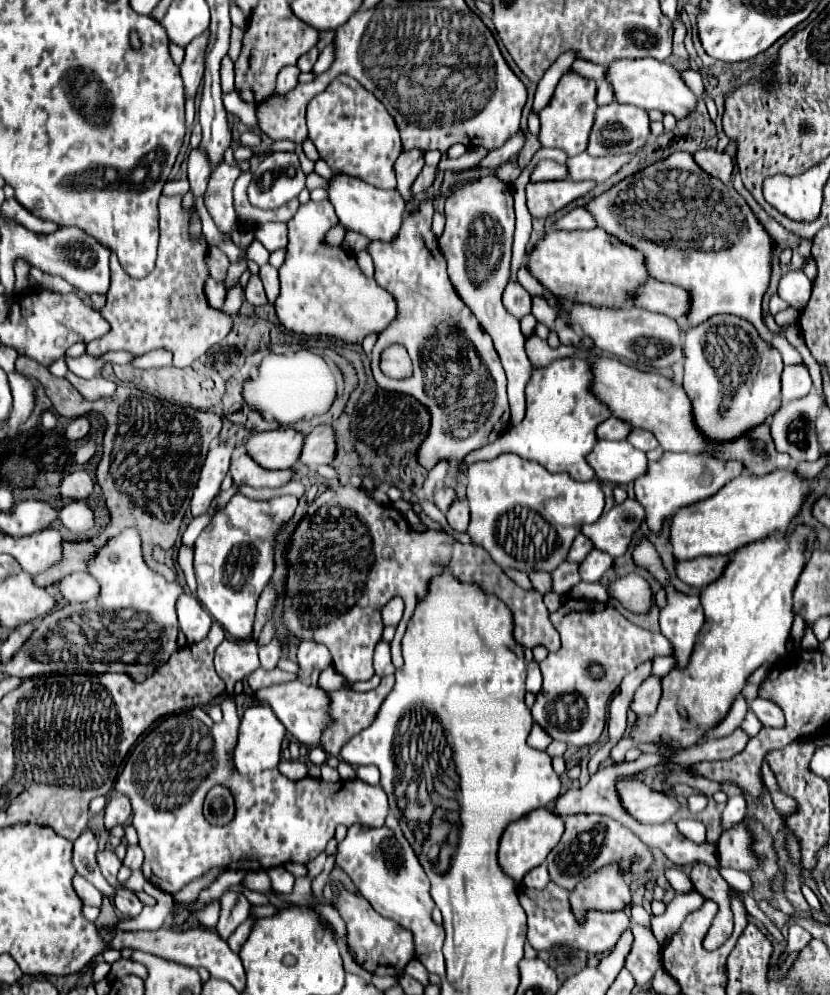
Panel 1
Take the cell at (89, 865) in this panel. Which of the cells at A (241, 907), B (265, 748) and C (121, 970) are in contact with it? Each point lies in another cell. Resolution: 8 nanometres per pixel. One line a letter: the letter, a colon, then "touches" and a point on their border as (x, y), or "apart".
A: apart
B: apart
C: apart

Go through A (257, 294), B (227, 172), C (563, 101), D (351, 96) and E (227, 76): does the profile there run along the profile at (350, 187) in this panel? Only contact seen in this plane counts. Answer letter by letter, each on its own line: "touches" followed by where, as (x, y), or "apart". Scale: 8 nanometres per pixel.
A: apart
B: apart
C: apart
D: touches (366, 181)
E: apart

